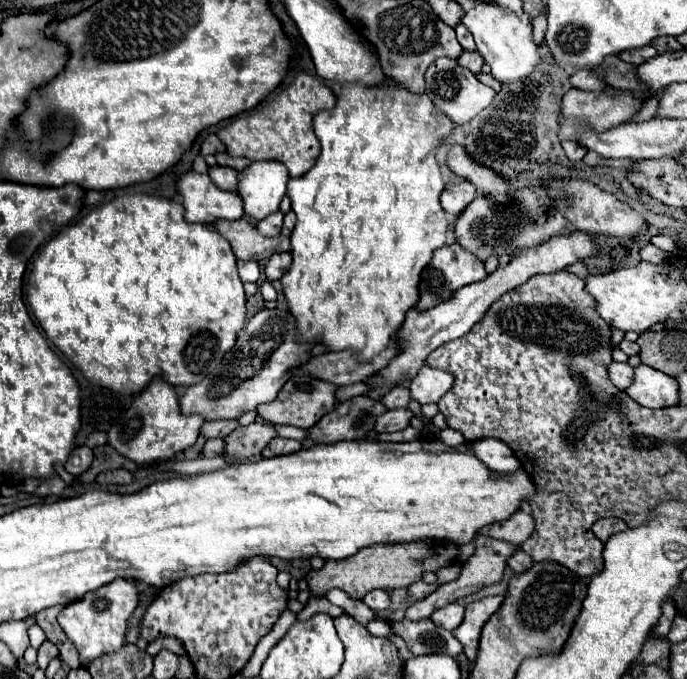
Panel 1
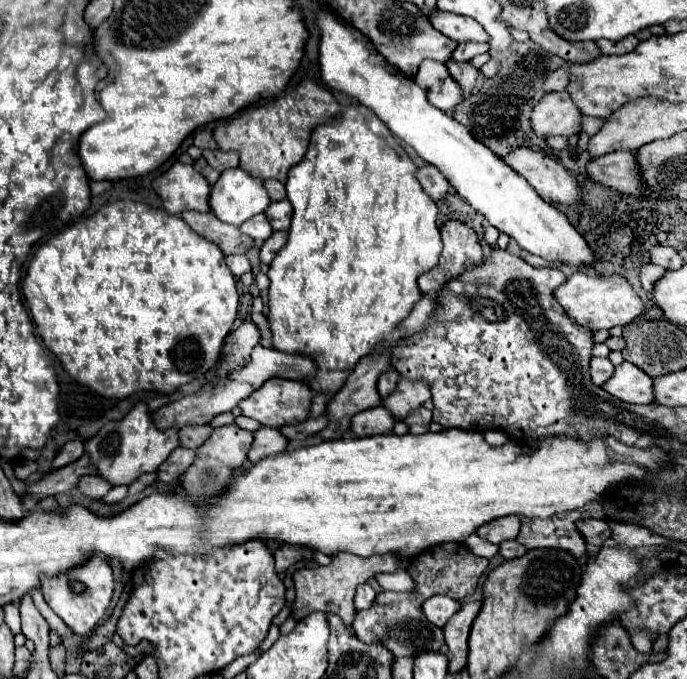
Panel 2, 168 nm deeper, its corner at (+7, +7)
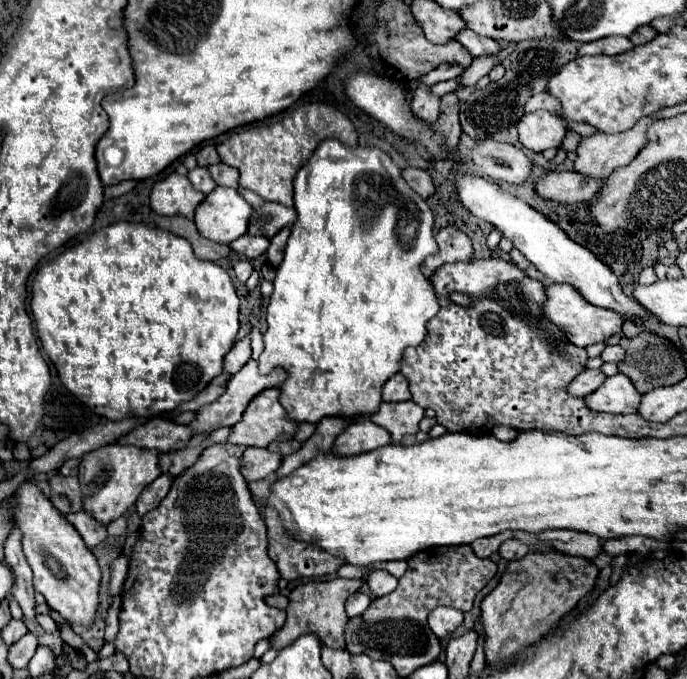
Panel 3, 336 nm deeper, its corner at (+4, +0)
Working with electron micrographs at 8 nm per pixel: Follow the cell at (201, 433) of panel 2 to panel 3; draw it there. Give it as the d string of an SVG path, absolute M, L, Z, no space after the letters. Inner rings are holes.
M187 448L177 452L165 452L159 456L159 468L163 474L179 476L183 470L187 470L201 454L201 448Z

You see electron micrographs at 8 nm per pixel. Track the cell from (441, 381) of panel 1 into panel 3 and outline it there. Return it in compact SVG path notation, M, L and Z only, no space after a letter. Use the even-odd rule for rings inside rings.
M413 400L409 402L381 402L377 414L371 420L391 432L391 442L399 444L405 436L415 436L419 432L419 422L423 418L423 408L417 406Z

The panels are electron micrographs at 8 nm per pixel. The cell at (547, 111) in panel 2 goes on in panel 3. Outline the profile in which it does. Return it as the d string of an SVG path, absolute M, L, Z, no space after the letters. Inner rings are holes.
M539 110L535 114L525 114L519 124L519 142L533 150L533 152L543 152L547 148L559 148L567 126L563 124L561 118L547 110Z

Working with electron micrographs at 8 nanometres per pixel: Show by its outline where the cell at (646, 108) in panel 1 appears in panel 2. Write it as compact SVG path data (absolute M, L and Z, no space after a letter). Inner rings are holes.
M586 117L582 123L584 123L584 125L582 125L582 131L584 131L584 133L588 133L588 135L592 137L592 135L596 135L596 133L602 129L602 125L606 123L606 119L598 119L598 117Z

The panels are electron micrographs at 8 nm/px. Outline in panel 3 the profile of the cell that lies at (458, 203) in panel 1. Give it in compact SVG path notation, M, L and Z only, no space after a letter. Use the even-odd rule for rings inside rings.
M403 168L403 170L401 170L401 176L405 178L405 182L407 182L421 198L429 198L429 196L435 192L433 180L431 180L431 176L429 176L425 170L419 170L419 168Z

